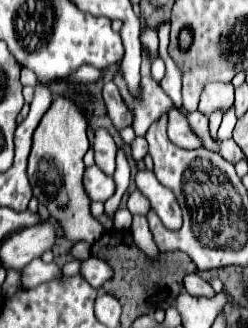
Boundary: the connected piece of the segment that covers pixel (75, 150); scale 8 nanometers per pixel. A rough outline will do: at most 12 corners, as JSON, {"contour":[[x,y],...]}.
{"contour":[[58,95],[34,131],[28,179],[70,243],[104,233],[90,213],[80,107]]}

